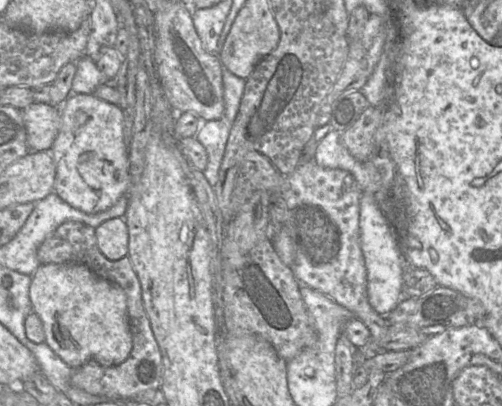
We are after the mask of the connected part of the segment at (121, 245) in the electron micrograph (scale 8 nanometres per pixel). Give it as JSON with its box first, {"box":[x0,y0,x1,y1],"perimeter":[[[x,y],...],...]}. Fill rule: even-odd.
{"box":[95,217,129,260],"perimeter":[[[115,217],[95,228],[97,245],[101,253],[110,260],[128,256],[129,233],[123,218]]]}

